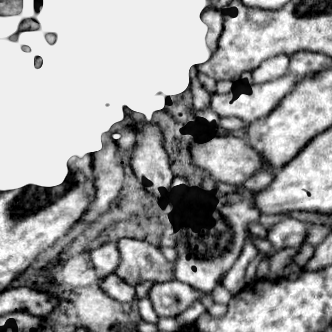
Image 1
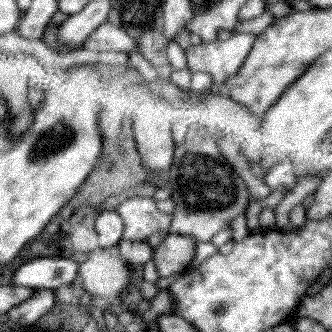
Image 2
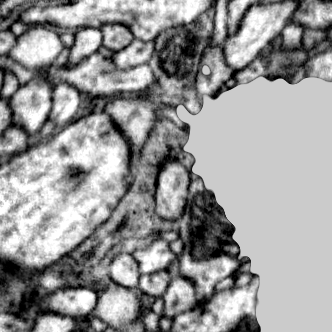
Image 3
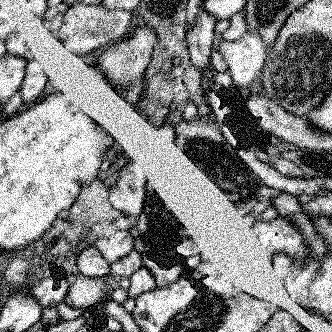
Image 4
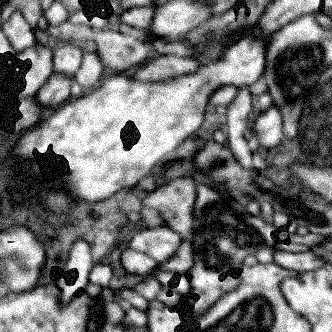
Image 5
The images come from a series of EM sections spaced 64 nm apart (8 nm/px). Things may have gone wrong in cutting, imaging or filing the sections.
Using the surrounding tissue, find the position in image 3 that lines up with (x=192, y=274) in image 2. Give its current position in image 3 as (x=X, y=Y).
(x=204, y=311)

